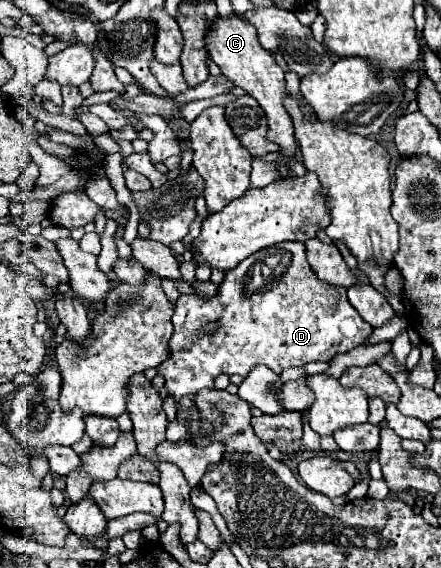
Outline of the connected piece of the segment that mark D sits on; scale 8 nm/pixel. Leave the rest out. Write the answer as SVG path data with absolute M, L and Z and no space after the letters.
M282 242L242 260L236 268L224 274L216 296L202 298L196 294L182 294L176 302L172 324L174 334L170 342L182 342L182 346L170 348L168 360L162 362L156 372L166 380L164 388L176 402L186 394L212 388L214 378L220 374L240 374L246 378L250 370L260 364L282 374L286 368L302 366L306 362L326 362L336 354L363 344L372 334L372 326L350 306L346 288L330 286L318 280L314 270L310 270L302 242Z

